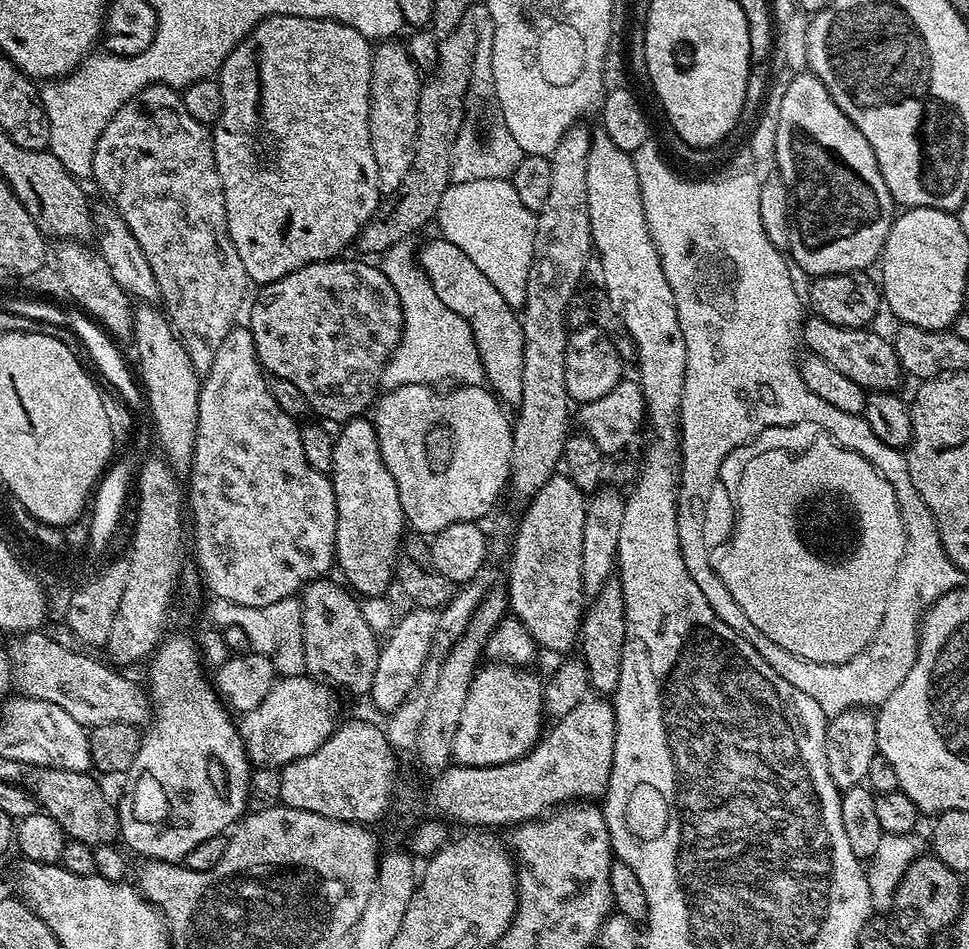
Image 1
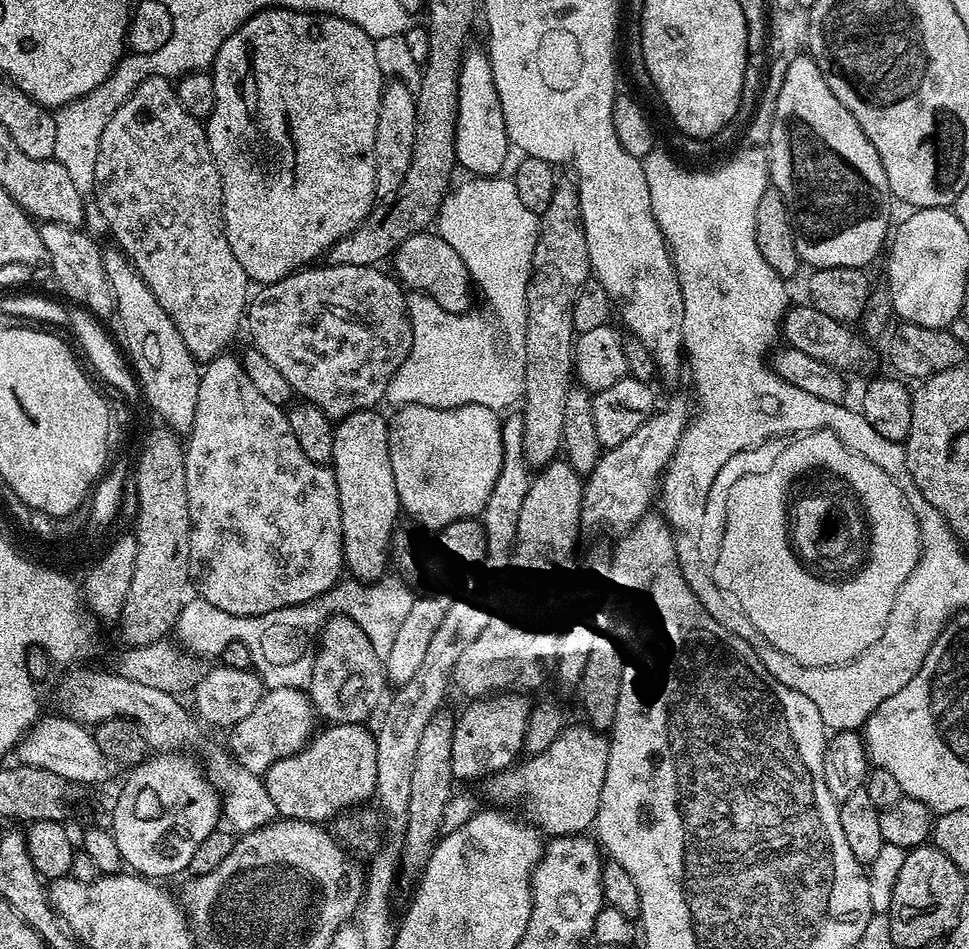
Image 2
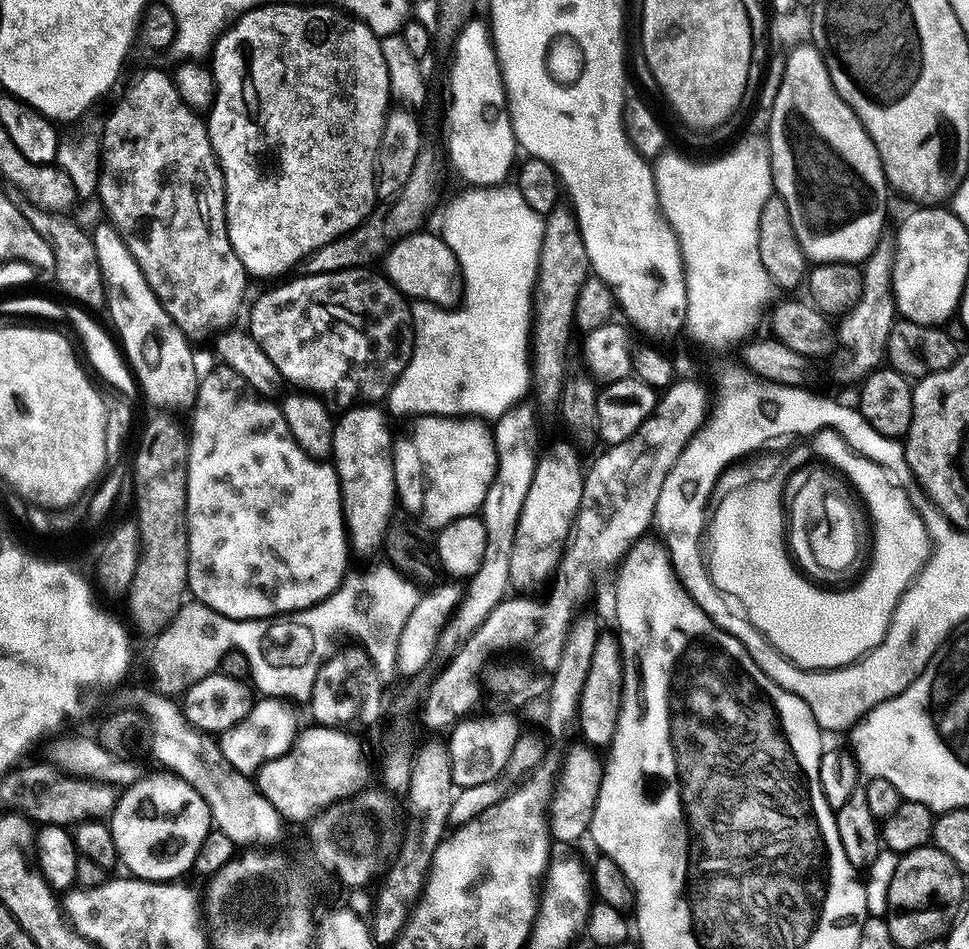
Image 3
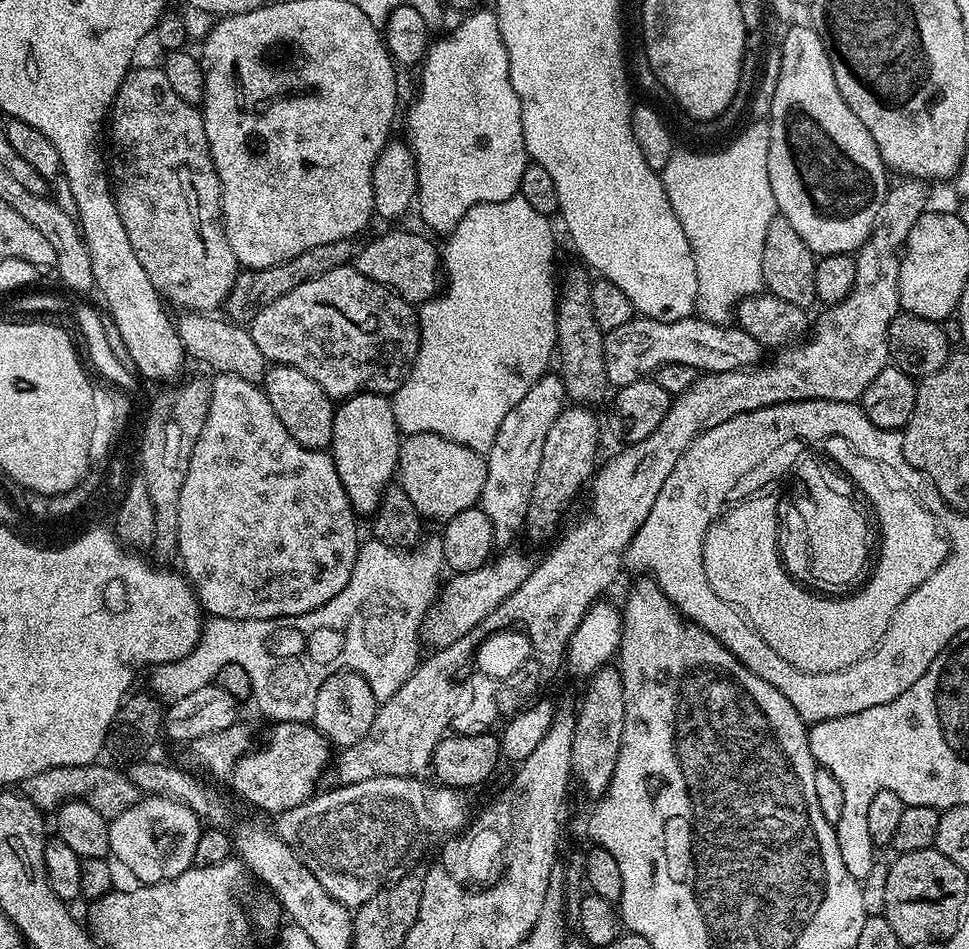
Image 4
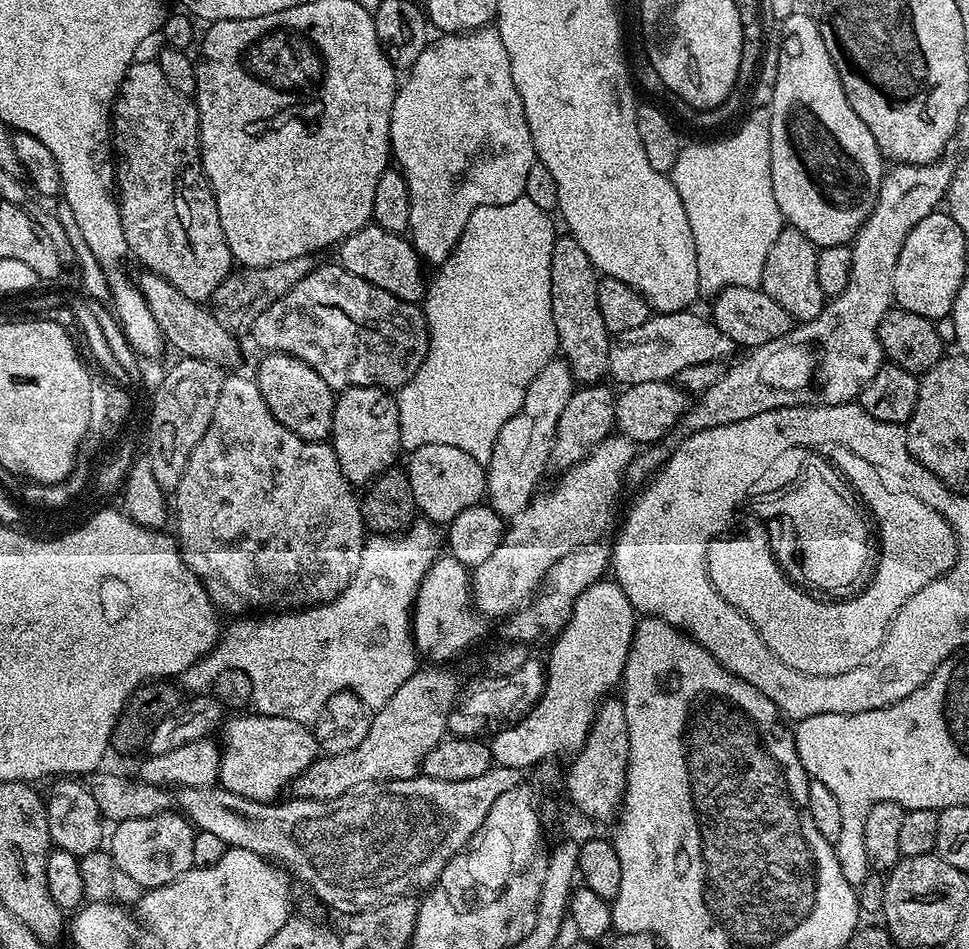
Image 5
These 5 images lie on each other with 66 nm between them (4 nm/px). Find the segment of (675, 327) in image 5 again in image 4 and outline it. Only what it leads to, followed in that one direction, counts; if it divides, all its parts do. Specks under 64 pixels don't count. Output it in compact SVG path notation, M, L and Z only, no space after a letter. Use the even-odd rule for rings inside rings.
M633 318L626 326L607 333L604 338L606 378L613 389L630 386L630 382L651 377L667 364L694 366L697 373L733 372L739 368L754 368L761 363L766 349L739 326L712 324L703 318L674 322L658 322Z

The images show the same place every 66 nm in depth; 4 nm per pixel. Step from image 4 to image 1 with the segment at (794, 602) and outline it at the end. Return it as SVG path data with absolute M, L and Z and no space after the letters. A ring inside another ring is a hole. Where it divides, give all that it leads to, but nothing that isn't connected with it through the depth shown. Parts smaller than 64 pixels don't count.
M809 424L803 425L799 430L790 427L775 427L764 432L756 444L738 446L729 463L725 465L723 477L724 481L728 483L732 496L736 496L736 504L740 504L740 529L732 530L730 547L722 554L718 567L720 567L720 576L723 577L726 590L730 590L734 602L738 602L738 606L742 606L742 614L746 614L746 618L750 618L750 622L754 622L754 626L758 626L758 630L762 630L762 634L766 634L766 638L770 638L770 642L778 642L778 646L782 646L782 650L790 650L790 654L798 654L798 658L806 658L810 662L822 662L823 664L841 664L854 658L854 654L858 654L872 641L882 622L882 614L886 610L888 601L888 591L892 589L896 571L902 562L902 554L906 550L906 530L900 514L900 503L894 498L894 490L891 489L890 482L886 482L886 478L882 478L882 474L878 474L878 470L874 466L870 466L870 462L866 462L866 458L862 458L862 454L849 448L843 448L822 426L811 427ZM818 504L822 504L826 508L834 508L836 512L840 512L841 518L842 512L844 512L845 525L864 524L864 544L848 542L846 556L844 554L840 558L832 556L836 560L826 560L826 558L818 556L814 552L814 548L803 537L804 523L808 514L814 512L816 508L822 508Z

